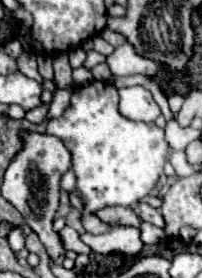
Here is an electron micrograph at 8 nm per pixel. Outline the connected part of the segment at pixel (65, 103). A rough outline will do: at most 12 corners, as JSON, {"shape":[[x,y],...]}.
{"shape":[[56,90],[48,106],[48,120],[60,118],[70,106],[72,90]]}

